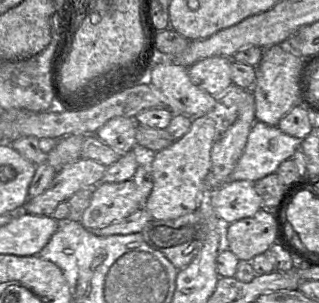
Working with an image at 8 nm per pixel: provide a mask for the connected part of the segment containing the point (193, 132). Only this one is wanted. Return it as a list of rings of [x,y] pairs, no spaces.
[[[205,115],[192,118],[191,127],[183,137],[156,153],[144,154],[143,157],[149,159],[153,180],[153,188],[144,208],[152,219],[175,219],[198,208],[200,192],[210,178],[210,153],[215,132],[215,117]]]

